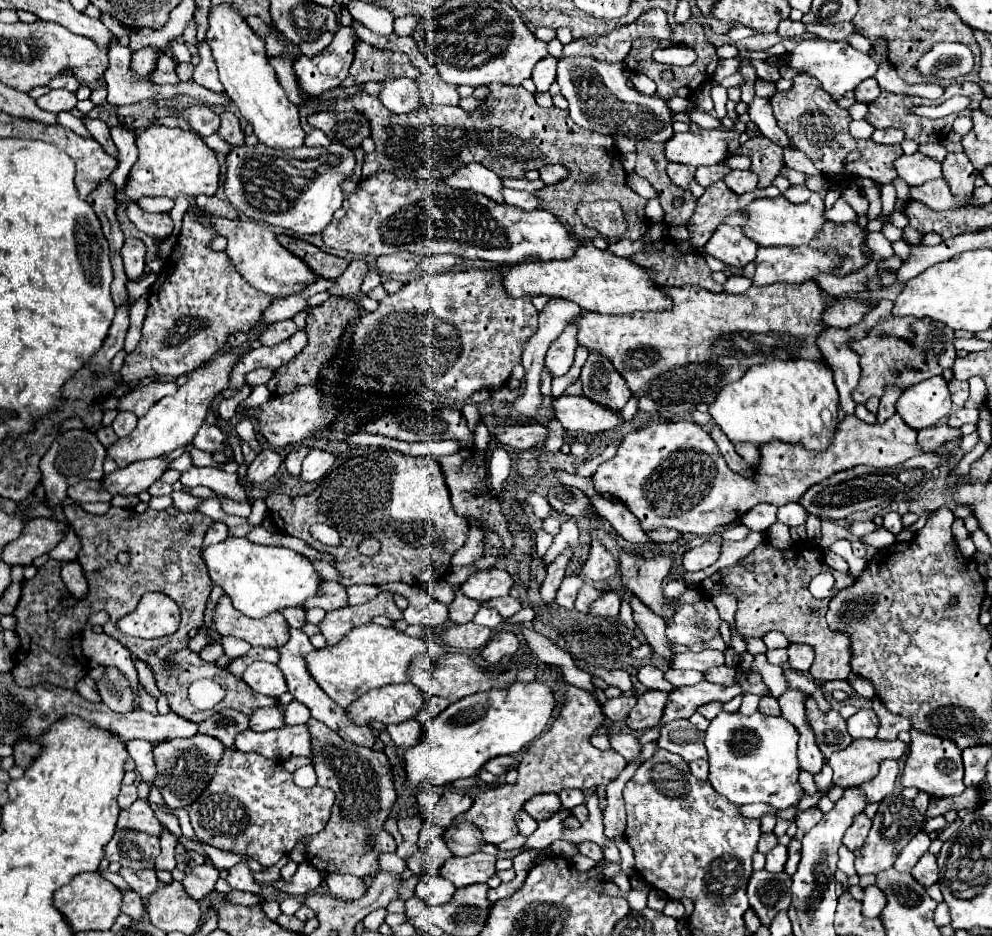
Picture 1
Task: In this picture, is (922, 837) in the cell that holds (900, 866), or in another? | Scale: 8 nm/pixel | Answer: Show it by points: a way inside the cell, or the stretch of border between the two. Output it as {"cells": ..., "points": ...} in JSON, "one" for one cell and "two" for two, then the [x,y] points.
{"cells":"one","points":[[910,849]]}

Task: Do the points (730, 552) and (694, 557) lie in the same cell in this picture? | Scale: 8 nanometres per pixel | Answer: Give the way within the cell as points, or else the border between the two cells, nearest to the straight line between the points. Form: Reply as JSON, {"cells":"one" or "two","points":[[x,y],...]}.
{"cells":"two","points":[[684,573],[699,572],[714,564],[719,559],[723,541]]}

